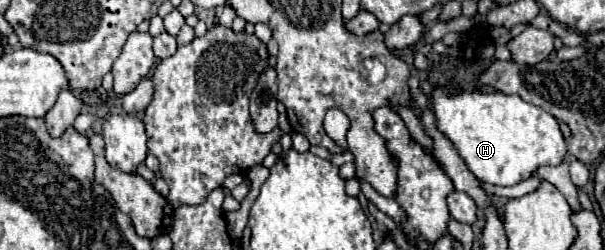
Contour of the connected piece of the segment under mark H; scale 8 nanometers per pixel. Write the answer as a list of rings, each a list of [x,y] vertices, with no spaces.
[[[433,86],[431,108],[437,130],[445,134],[463,158],[467,168],[487,184],[513,186],[535,172],[539,166],[555,166],[567,156],[567,146],[559,122],[545,110],[523,102],[517,94],[461,90]]]

